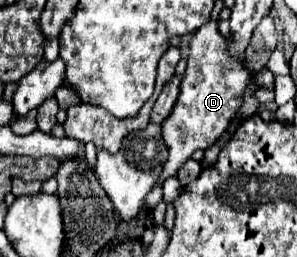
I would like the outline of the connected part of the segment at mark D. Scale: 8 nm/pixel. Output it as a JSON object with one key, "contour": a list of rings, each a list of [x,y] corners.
{"contour":[[[209,20],[203,24],[189,40],[187,70],[181,80],[179,98],[171,110],[171,116],[161,124],[163,140],[169,148],[169,160],[159,182],[177,174],[183,162],[199,148],[209,148],[229,126],[243,104],[243,94],[251,80],[249,70],[229,54],[231,40],[219,32],[219,20]]]}

